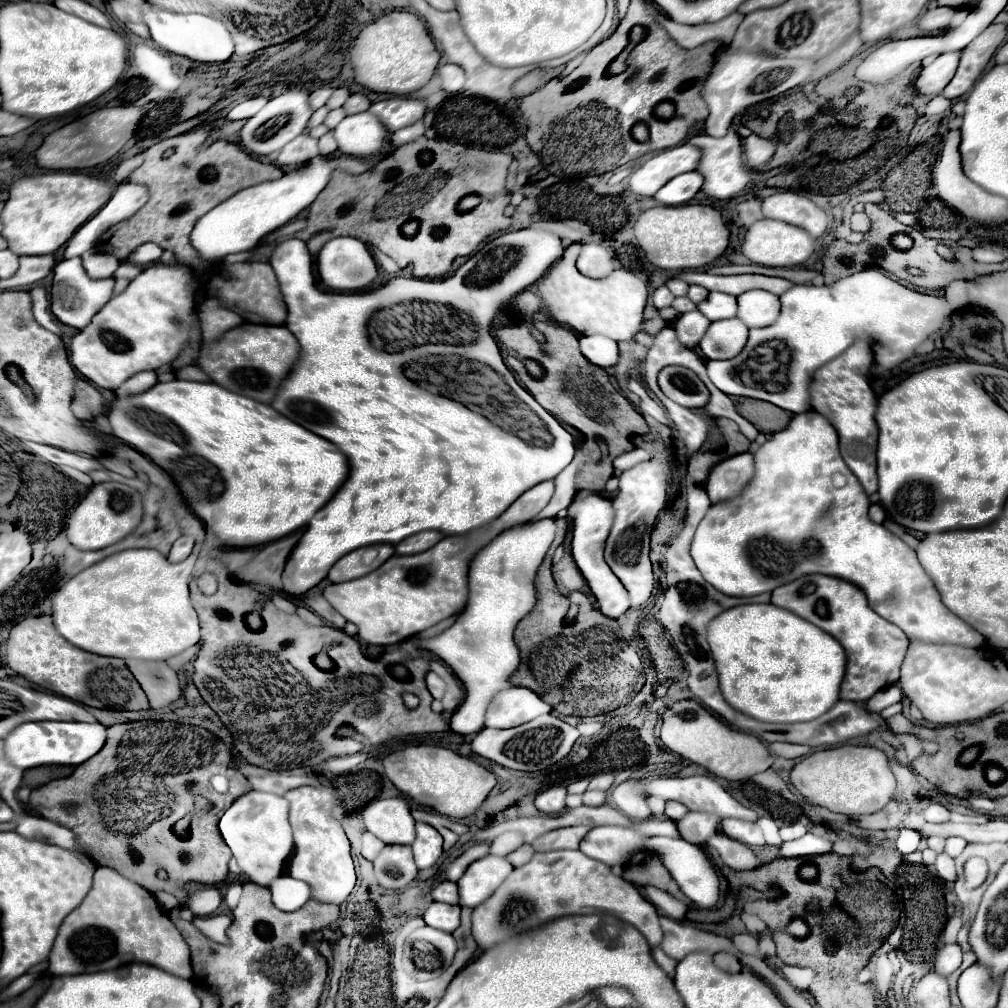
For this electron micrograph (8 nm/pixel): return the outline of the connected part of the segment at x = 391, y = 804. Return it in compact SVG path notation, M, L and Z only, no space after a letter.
M404 797L386 799L386 815L384 815L384 799L372 799L364 811L364 825L370 833L382 839L388 845L412 845L414 833L414 817L410 815L410 805Z

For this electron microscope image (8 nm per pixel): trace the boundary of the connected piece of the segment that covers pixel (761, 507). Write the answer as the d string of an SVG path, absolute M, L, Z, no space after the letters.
M806 411L794 415L786 429L770 435L770 439L754 453L752 481L732 497L732 501L722 501L708 509L696 529L690 555L702 577L724 595L752 597L766 591L770 593L772 589L804 575L832 575L858 585L866 593L870 607L890 623L898 625L910 639L980 647L984 637L944 607L940 593L936 593L932 579L922 569L916 551L884 525L870 521L868 507L870 499L864 487L840 455L836 429L832 429L820 413Z

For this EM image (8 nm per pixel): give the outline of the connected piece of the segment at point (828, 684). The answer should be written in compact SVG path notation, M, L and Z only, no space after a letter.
M772 603L768 605L738 605L714 617L706 629L708 645L720 677L720 691L728 705L736 711L766 723L798 723L812 721L824 715L840 693L840 681L846 669L842 645L810 621L788 613Z

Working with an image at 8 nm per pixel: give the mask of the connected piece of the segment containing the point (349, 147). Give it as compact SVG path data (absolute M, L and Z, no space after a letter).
M368 111L344 117L332 133L342 155L360 159L374 157L380 149L384 149L384 145L388 145L388 131Z

